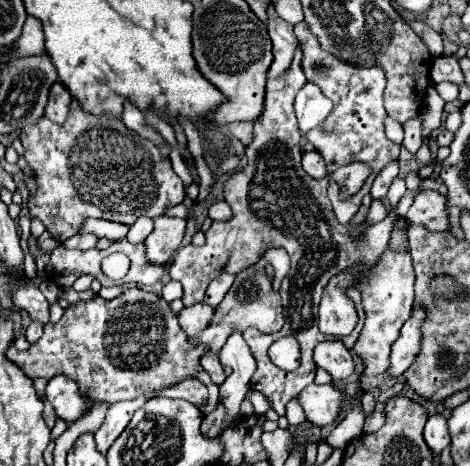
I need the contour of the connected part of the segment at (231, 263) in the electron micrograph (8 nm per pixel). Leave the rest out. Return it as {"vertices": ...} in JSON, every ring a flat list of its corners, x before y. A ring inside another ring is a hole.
{"vertices":[[300,45,296,49,292,67,284,71,284,75,276,79,268,79,266,83,266,101,264,101,264,113,254,123,254,141,250,147,246,147,246,159,248,165,232,173,230,179,224,185,224,199,234,211,234,219,228,223,212,221,210,229,206,231,206,245,186,245,176,251,174,261,170,265,170,279,180,281,184,287,182,301,184,305,192,305,200,301,200,293,206,291,208,283,228,271,236,275,240,269,256,263,260,255,268,247,282,247,288,251,292,259,292,267,282,279,280,295,284,303,284,327,282,331,272,334,261,334,254,327,244,331,244,341,252,349,252,355,258,363,256,373,250,379,250,389,262,393,270,407,282,417,286,415,286,403,294,399,306,385,310,385,312,379,312,349,328,339,322,335,316,327,316,311,322,297,324,287,328,285,328,279,338,275,340,271,366,271,372,267,376,259,386,251,390,231,398,219,396,215,396,201,392,203,390,215,380,221,378,225,368,227,364,241,352,241,348,231,354,225,360,225,366,221,368,207,372,203,370,195,364,197,360,211,352,217,352,223,340,225,334,217,334,211,330,207,328,195,324,185,328,181,324,179,312,179,300,165,302,153,300,153,300,131,294,115,294,97,304,87,306,75,300,67,302,51],[292,335,300,343,302,359,300,367,296,371,282,371,274,363,268,361,266,349,280,337]]}

